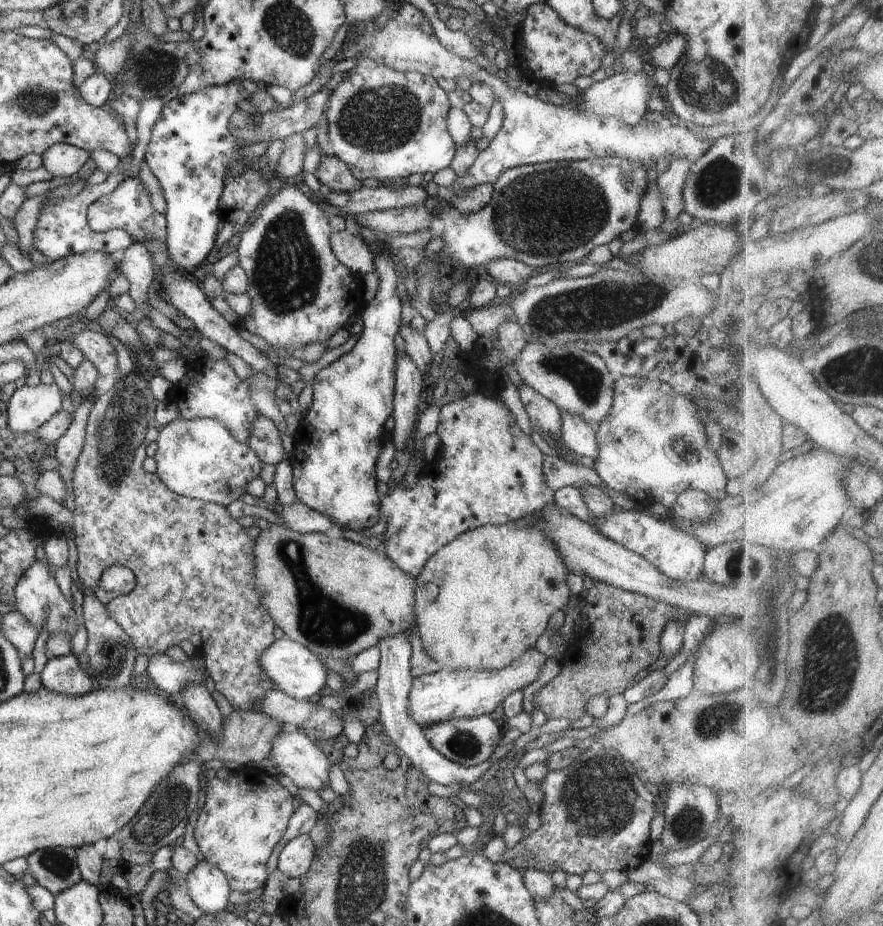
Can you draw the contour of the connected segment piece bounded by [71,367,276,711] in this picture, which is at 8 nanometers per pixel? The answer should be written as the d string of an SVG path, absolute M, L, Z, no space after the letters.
M140 367L134 368L128 376L117 377L114 385L110 390L98 393L93 407L91 408L89 419L85 428L85 445L82 454L78 457L77 464L84 464L84 468L77 468L73 472L73 492L76 509L73 511L74 523L71 529L76 533L75 544L78 550L78 560L76 570L79 578L88 588L94 592L98 581L102 578L102 572L112 565L122 565L128 567L136 577L134 590L128 594L116 597L106 606L110 616L124 629L124 632L132 639L136 650L140 654L155 655L164 653L168 648L180 644L182 640L190 640L194 648L204 660L206 670L212 677L215 684L215 690L218 690L226 700L230 702L233 710L254 711L253 704L257 703L266 692L273 688L269 676L263 671L258 659L261 657L263 650L266 650L276 640L274 638L275 622L260 602L257 590L254 590L254 540L251 540L246 534L244 527L240 525L237 519L233 518L228 509L222 505L205 501L202 499L182 496L172 492L161 480L156 473L149 473L142 467L142 462L146 458L146 448L152 442L156 442L160 425L154 417L154 411L159 401L154 398L150 391L150 382L140 373Z

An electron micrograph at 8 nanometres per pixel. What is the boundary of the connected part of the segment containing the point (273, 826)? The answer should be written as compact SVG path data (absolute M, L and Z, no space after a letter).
M247 765L231 771L226 779L214 777L207 780L205 792L204 807L199 810L193 832L203 858L222 869L231 890L246 893L263 888L269 877L265 864L274 846L282 840L289 818L295 811L293 795L280 784L276 775L271 775L257 765Z

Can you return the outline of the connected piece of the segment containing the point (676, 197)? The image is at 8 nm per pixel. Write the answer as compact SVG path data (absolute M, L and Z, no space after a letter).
M674 157L669 163L668 170L659 173L656 182L661 192L665 216L672 220L685 210L683 188L693 162L687 158Z

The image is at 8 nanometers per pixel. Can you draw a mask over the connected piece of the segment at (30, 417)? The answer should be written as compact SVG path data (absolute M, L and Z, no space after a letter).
M56 382L18 387L7 402L9 427L17 433L36 432L49 421L64 402L64 392Z

